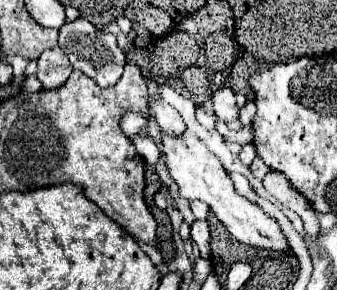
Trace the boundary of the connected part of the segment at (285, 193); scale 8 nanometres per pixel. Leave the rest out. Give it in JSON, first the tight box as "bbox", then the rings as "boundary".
{"bbox":[264,170,320,236],"boundary":[[[270,170],[264,178],[264,188],[268,194],[272,194],[276,200],[280,200],[286,208],[290,208],[292,212],[296,212],[302,222],[304,222],[304,228],[308,232],[308,236],[316,236],[320,232],[320,222],[318,222],[318,216],[316,212],[310,208],[310,204],[290,186],[290,182],[286,180],[284,174],[280,172],[274,172]]]}

